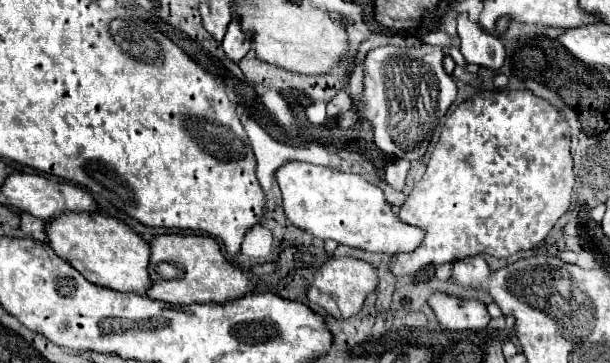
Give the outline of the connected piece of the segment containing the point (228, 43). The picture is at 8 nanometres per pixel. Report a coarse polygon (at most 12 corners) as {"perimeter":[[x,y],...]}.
{"perimeter":[[232,16],[222,48],[234,62],[244,58],[252,46],[252,36]]}

